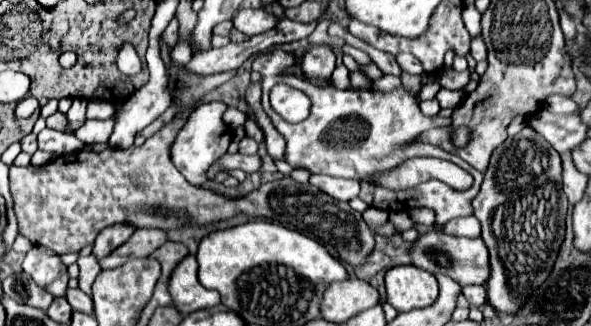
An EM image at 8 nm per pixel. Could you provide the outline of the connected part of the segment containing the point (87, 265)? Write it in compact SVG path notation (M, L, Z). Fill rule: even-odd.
M91 253L88 256L79 257L77 264L80 269L78 287L87 295L92 295L92 285L101 271L96 257Z

